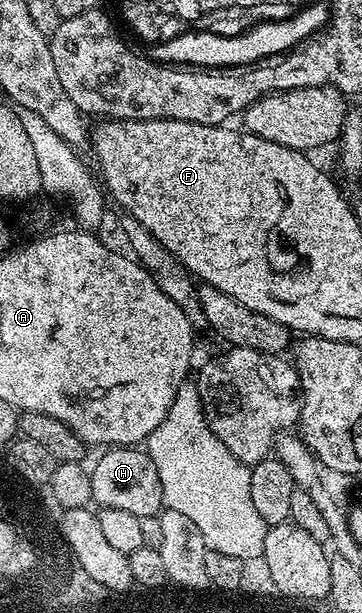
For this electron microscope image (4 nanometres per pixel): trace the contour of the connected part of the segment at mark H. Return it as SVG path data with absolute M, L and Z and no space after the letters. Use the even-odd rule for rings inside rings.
M118 445L108 447L90 469L90 491L92 501L100 509L127 511L130 515L154 517L161 512L164 505L162 495L162 479L158 479L158 467L154 467L154 459L147 448Z

